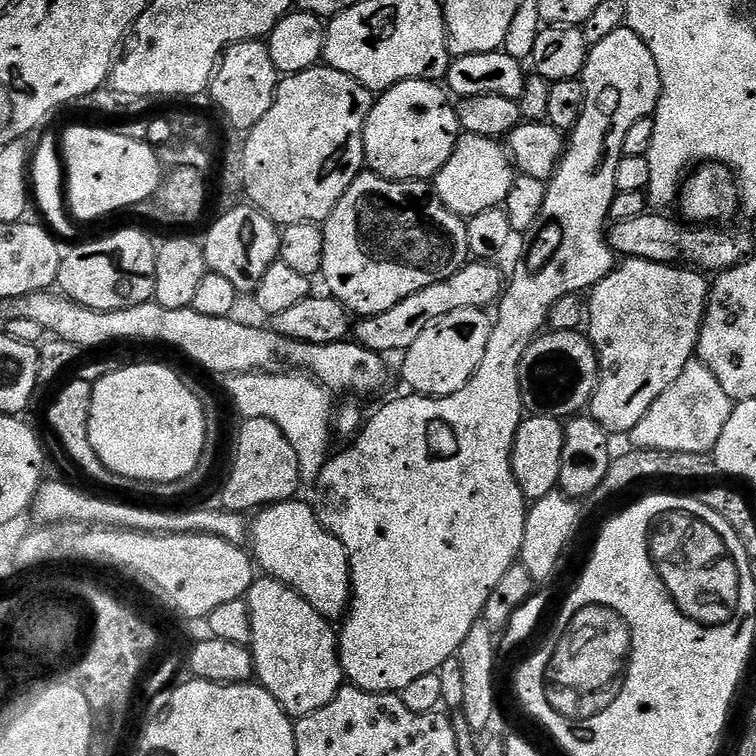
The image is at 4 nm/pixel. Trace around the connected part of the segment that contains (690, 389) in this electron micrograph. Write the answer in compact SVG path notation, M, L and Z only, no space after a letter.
M694 358L678 374L674 386L642 414L642 422L634 426L630 434L631 447L639 450L649 448L659 452L706 452L711 453L716 447L718 438L722 438L722 430L726 430L726 422L734 407L733 400L722 390L718 378L710 374L710 370L698 358Z

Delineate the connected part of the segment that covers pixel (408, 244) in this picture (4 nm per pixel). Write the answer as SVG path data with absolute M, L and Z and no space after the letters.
M365 170L350 190L342 194L322 227L324 249L320 271L328 287L325 289L335 300L342 301L349 313L360 318L390 310L390 306L402 302L402 298L410 298L410 294L418 294L418 290L450 278L470 260L465 221L444 205L427 180L388 180Z

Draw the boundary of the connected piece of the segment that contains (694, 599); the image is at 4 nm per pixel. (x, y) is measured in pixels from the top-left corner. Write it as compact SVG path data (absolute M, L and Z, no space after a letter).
M666 508L658 514L654 514L648 520L646 528L646 556L648 562L662 584L664 590L670 590L676 594L678 602L684 606L686 612L700 620L708 622L734 622L740 610L740 566L736 560L734 550L726 542L724 534L714 528L714 520L700 518L690 508Z

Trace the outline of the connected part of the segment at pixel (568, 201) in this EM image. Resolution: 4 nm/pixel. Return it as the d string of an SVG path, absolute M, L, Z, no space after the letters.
M626 26L614 30L614 34L610 34L607 38L602 38L602 42L591 45L588 49L588 61L584 63L584 71L582 73L582 83L584 86L584 109L582 114L578 118L578 122L572 127L570 135L566 140L566 147L564 150L564 155L560 158L560 163L557 164L555 172L552 173L552 179L547 181L546 184L546 202L542 202L542 210L540 211L540 217L536 219L536 224L533 226L530 235L527 237L528 240L528 249L524 252L524 257L516 264L516 269L513 270L512 276L510 272L510 279L506 284L506 291L501 295L498 301L498 307L494 312L494 319L492 320L492 333L490 334L490 342L486 342L486 354L482 358L480 363L480 369L476 371L475 374L470 378L470 382L466 382L466 386L462 386L462 390L458 390L454 394L449 396L418 396L415 394L407 394L401 400L392 400L389 404L384 404L380 409L377 410L373 416L369 415L367 417L366 423L361 427L358 435L351 441L352 444L349 446L345 452L340 452L331 457L328 463L325 464L322 471L320 471L319 483L321 485L328 484L328 492L332 495L332 500L334 503L340 507L340 513L333 518L331 527L336 533L336 537L339 538L341 542L344 543L344 549L348 552L348 564L352 568L352 603L348 606L348 611L338 628L338 647L340 649L340 665L344 671L344 678L347 683L352 684L355 688L361 688L367 692L386 692L389 694L399 694L402 689L406 686L410 686L410 682L414 682L417 678L422 678L422 674L430 674L431 672L439 672L442 662L446 662L450 659L451 656L457 655L459 653L462 642L466 642L466 634L470 634L470 626L481 623L482 617L484 615L484 607L486 602L490 598L490 590L494 590L494 586L498 586L498 581L502 578L502 574L506 574L506 570L510 570L512 565L517 563L520 551L522 550L522 534L526 530L526 518L528 517L528 509L530 507L529 501L524 499L522 490L518 486L518 482L514 478L514 470L512 469L512 447L514 446L514 438L518 434L518 426L520 425L521 420L524 419L526 415L526 409L522 398L520 397L520 363L522 358L526 354L526 350L531 346L533 340L537 336L541 335L542 329L547 325L548 322L548 312L554 306L554 302L558 302L562 298L567 296L574 296L577 294L587 293L595 284L600 281L602 278L606 278L612 272L612 269L616 267L618 263L618 257L615 252L612 251L612 245L608 243L606 239L606 229L610 224L610 217L608 211L612 205L612 199L616 197L616 183L614 182L614 174L618 170L618 162L620 161L621 156L624 155L624 143L626 142L626 133L630 131L630 126L634 126L634 122L638 122L642 118L647 116L652 116L656 110L656 104L660 100L660 71L658 70L658 62L654 62L654 54L650 54L650 50L646 46L646 42L642 42L642 38L634 30L630 30Z

